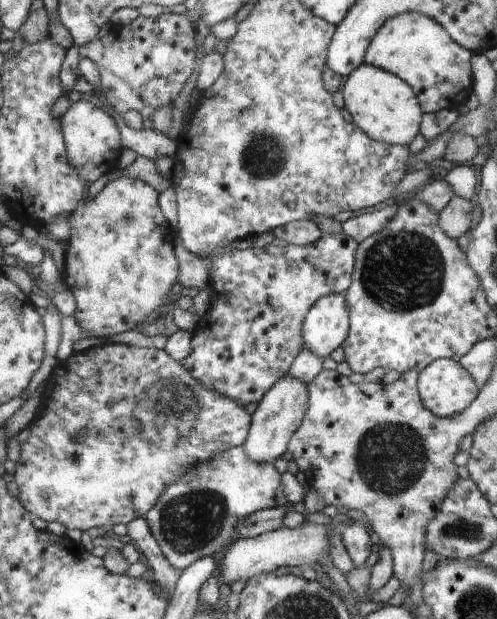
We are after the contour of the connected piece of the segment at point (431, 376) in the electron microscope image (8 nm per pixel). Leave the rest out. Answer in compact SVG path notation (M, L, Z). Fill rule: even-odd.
M444 357L419 372L418 388L423 403L439 417L466 410L479 395L476 382L459 361Z

